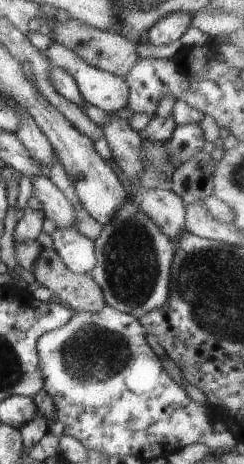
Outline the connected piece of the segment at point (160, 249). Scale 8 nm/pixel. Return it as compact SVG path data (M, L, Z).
M128 198L123 201L119 210L112 214L111 220L103 224L102 231L94 243L97 262L90 274L102 288L107 305L138 319L142 314L167 302L170 293L170 268L177 244L139 208L133 199Z

